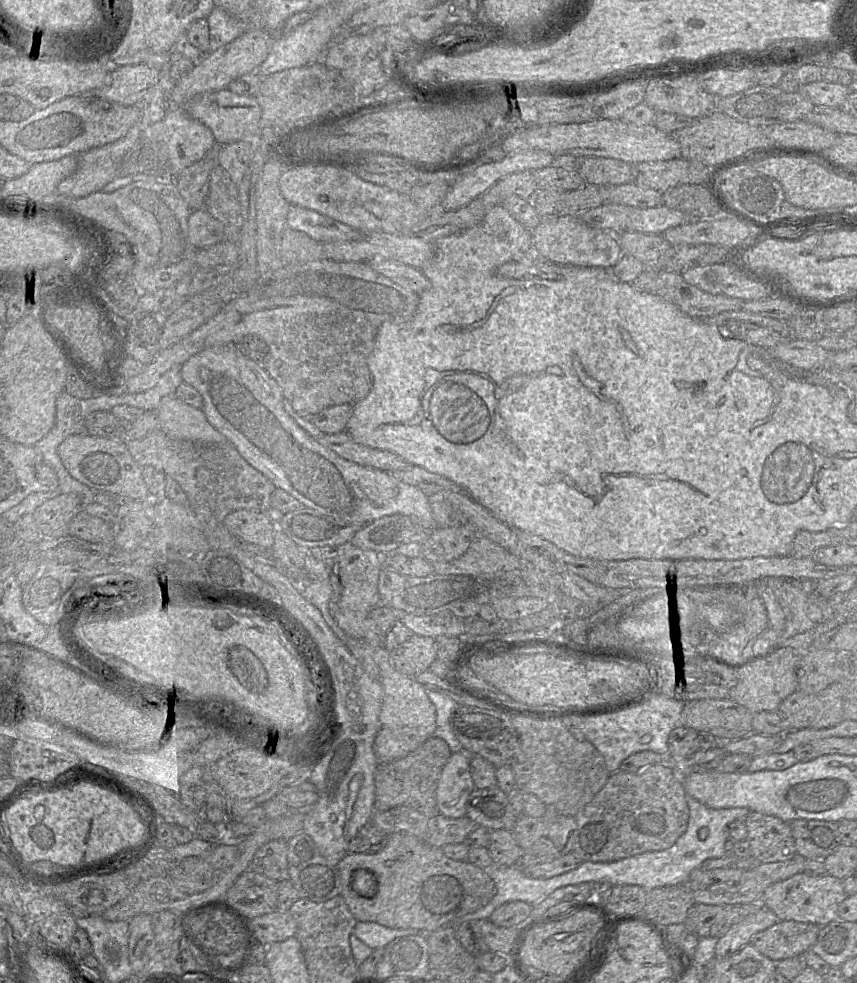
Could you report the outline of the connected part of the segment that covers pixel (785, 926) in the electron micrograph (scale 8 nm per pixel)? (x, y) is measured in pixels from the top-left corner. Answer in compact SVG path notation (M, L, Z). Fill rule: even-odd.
M792 920L778 921L753 935L750 944L773 962L779 962L810 951L820 927Z

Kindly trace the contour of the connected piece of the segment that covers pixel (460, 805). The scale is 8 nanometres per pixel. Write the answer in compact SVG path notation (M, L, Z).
M462 749L452 753L444 765L436 789L440 815L453 819L465 816L469 795L476 789L470 772L470 757Z

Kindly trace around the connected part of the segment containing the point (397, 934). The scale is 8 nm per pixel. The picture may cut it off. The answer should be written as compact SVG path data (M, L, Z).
M357 922L353 935L372 950L383 949L391 941L408 935L427 937L431 931L414 929L391 929L374 922Z

